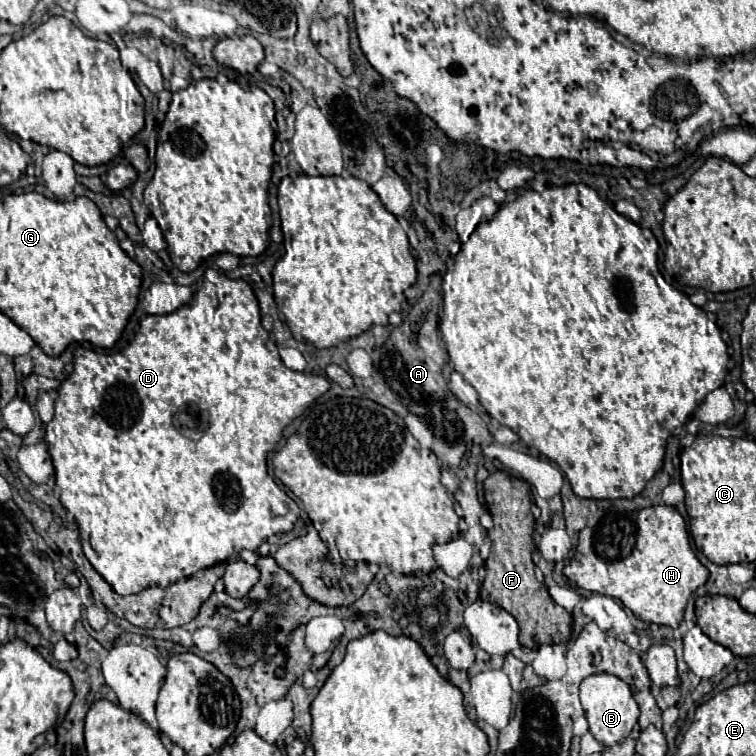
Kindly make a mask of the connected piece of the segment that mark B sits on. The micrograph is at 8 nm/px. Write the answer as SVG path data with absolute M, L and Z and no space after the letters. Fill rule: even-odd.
M609 673L589 675L579 685L579 697L581 697L581 705L585 709L585 717L589 721L589 731L599 743L603 743L605 747L611 747L611 745L623 741L625 737L629 737L633 725L639 719L639 707L625 681L621 681L619 677L609 675Z

